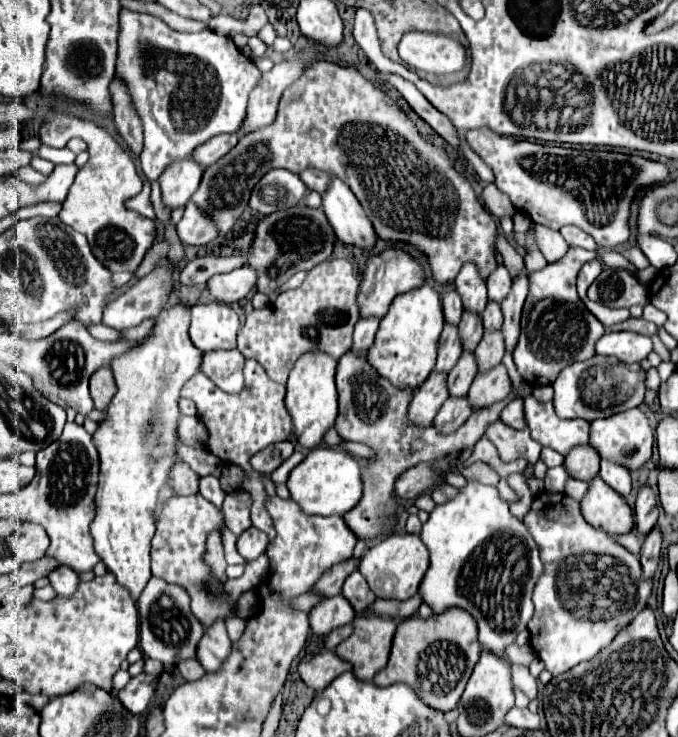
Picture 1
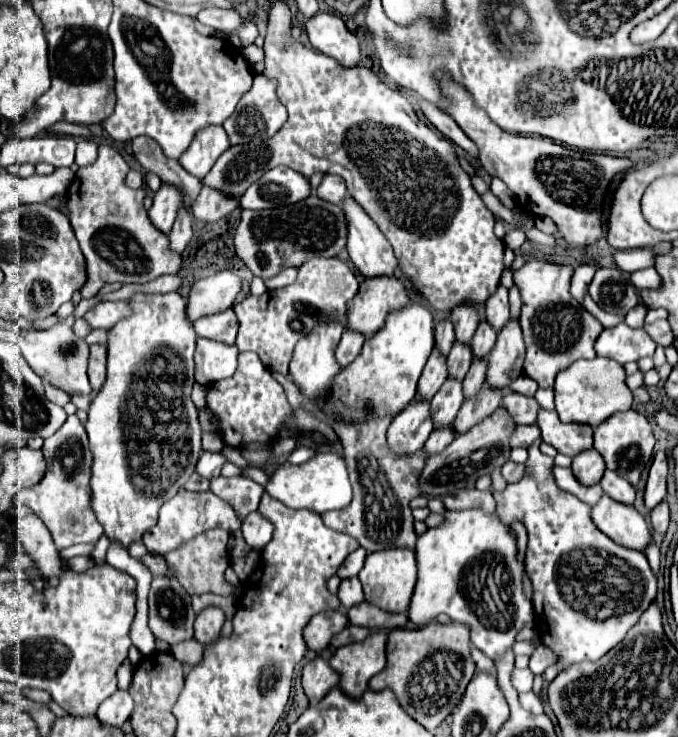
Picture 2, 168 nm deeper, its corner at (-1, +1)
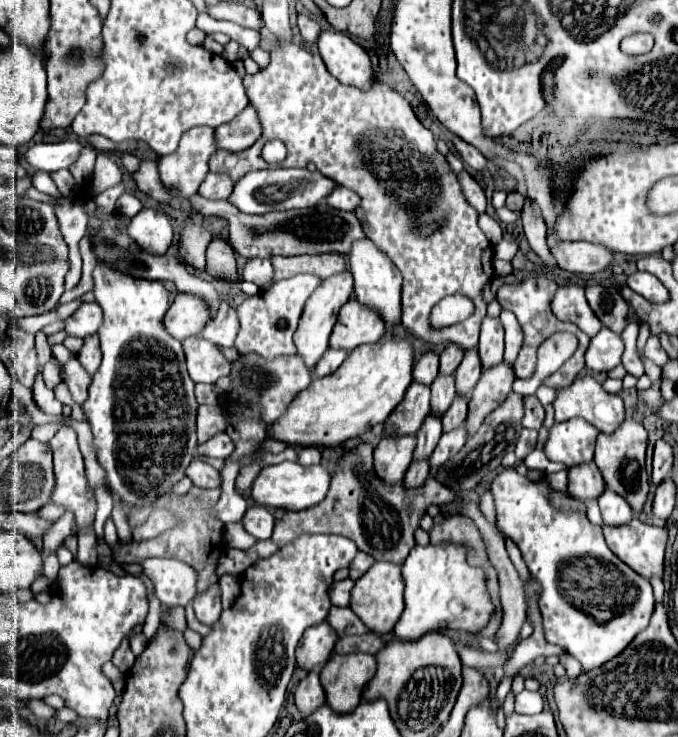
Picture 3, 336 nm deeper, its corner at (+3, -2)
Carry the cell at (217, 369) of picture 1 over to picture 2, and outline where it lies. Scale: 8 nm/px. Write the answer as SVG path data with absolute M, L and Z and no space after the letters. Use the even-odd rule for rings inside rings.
M197 339L197 383L209 385L221 379L227 379L237 369L237 347L223 345L211 339Z

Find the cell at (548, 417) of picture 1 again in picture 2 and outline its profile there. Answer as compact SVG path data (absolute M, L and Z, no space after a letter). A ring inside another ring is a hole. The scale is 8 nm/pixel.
M539 409L537 425L541 429L543 441L553 445L559 453L575 457L577 453L593 447L593 427L579 423L561 423L555 411Z

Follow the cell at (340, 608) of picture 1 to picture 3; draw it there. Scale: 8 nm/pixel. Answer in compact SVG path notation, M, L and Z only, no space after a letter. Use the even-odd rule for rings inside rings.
M327 622L305 630L297 648L297 666L307 672L321 668L331 658L335 642L337 634Z

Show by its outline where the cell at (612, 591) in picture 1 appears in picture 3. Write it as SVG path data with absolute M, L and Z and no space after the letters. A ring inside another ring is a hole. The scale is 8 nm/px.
M513 468L501 470L491 482L491 494L497 510L499 528L517 544L529 572L541 582L543 592L539 598L539 610L543 618L545 640L567 650L589 672L605 662L613 660L637 632L649 626L649 618L655 608L653 588L647 578L641 578L635 570L629 570L605 544L601 528L593 526L585 514L561 512L549 504L549 490L567 490L567 470L547 474L543 482L531 482L519 476Z

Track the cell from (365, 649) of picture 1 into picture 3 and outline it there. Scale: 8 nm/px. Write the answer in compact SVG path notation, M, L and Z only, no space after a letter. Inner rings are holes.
M333 654L319 674L331 710L339 714L353 712L361 702L361 690L375 674L375 666L371 654Z

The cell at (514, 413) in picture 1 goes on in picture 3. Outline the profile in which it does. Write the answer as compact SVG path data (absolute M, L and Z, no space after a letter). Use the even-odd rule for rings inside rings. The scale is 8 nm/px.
M525 396L525 418L523 418L523 428L533 428L539 430L543 426L545 412L537 396Z

